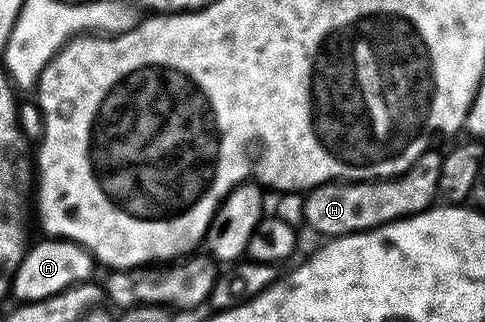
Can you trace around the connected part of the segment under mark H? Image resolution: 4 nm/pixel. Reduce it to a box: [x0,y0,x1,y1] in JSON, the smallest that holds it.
[304,149,442,237]

